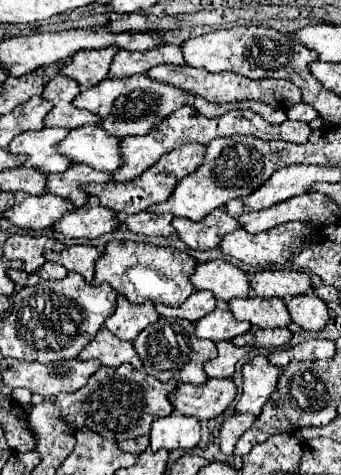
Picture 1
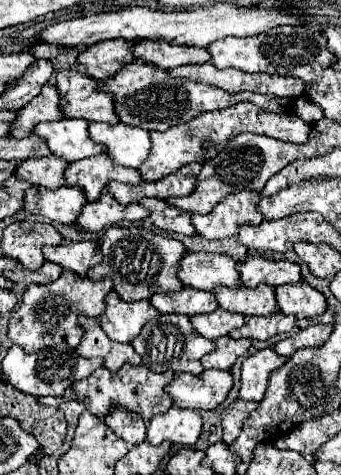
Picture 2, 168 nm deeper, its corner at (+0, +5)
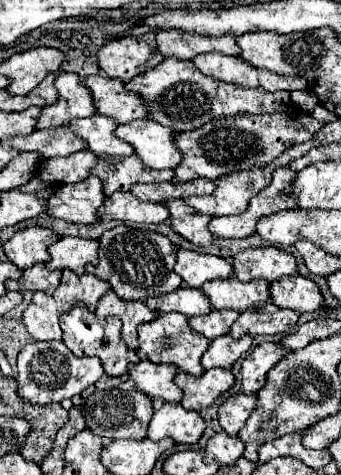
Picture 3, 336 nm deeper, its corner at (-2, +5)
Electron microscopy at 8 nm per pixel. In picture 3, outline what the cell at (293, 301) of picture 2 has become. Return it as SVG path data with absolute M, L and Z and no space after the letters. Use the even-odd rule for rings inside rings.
M290 276L276 280L270 286L270 296L278 308L290 308L298 314L316 312L324 304L318 284L304 276Z

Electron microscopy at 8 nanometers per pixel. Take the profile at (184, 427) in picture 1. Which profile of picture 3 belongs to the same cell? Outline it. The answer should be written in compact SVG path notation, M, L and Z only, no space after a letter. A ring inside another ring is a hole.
M164 404L154 412L148 438L172 438L178 444L196 444L204 432L204 420L194 410L184 410L180 404Z

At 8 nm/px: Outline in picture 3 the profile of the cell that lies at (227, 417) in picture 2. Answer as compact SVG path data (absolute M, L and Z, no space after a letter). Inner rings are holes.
M242 392L232 394L218 408L218 420L224 432L230 436L236 436L242 430L244 422L248 420L250 412L254 410L254 404L256 404L256 394L242 394Z

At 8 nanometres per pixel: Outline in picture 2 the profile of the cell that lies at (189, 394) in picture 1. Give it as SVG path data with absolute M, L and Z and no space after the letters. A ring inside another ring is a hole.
M204 370L198 376L176 374L166 386L174 404L192 410L214 410L232 388L232 374L226 370Z

